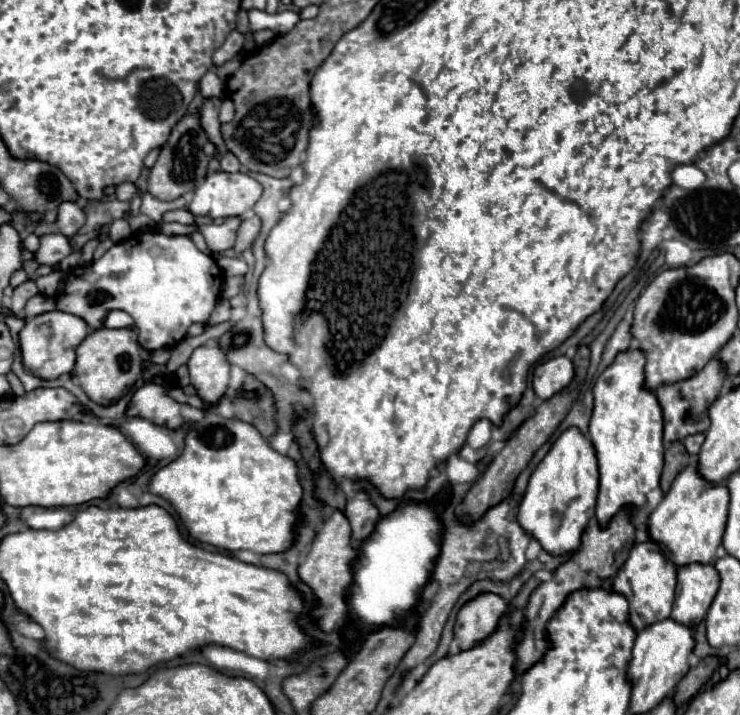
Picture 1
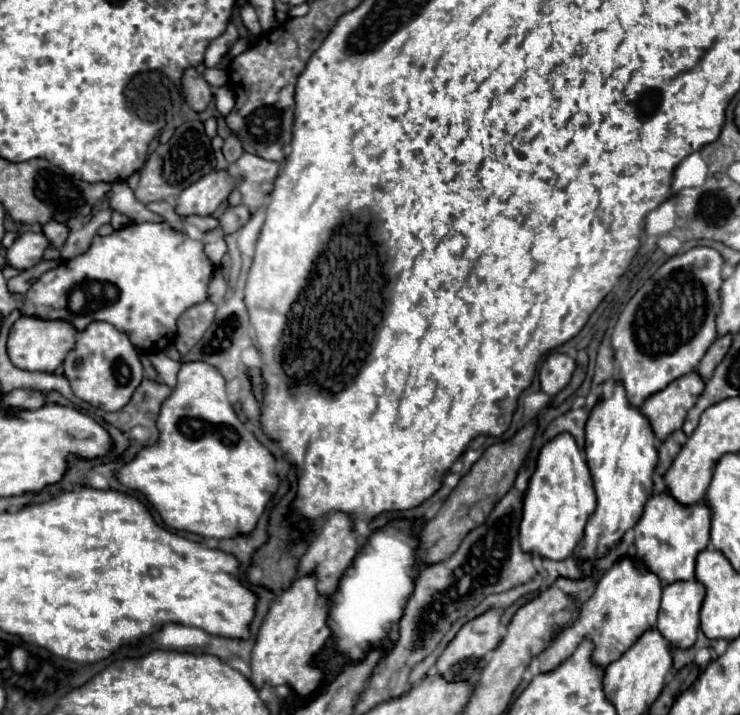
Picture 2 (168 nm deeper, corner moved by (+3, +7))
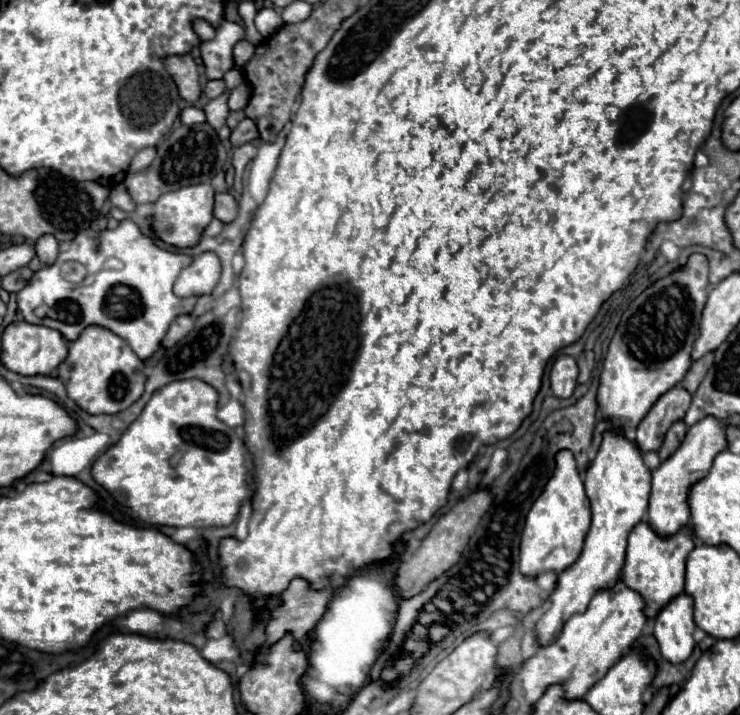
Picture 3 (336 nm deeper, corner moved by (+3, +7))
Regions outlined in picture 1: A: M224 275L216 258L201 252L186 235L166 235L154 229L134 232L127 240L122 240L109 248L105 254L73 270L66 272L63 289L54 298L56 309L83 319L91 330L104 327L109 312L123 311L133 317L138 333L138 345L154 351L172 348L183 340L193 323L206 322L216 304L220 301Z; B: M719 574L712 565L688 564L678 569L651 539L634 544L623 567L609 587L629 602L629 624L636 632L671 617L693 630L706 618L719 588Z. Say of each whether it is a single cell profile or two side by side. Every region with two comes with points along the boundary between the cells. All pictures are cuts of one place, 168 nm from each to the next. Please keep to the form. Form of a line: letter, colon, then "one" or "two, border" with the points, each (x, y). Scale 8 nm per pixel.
A: one
B: two, border (678, 569), (676, 571), (675, 595), (670, 616)

